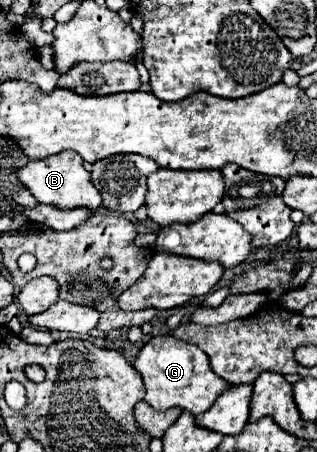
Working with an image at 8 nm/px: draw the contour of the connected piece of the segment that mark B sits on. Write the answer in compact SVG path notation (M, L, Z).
M65 150L51 158L29 162L17 172L17 180L35 196L39 204L51 204L63 210L71 210L71 208L97 210L101 206L101 196L97 188L93 188L89 172L83 168L83 158L73 150Z

